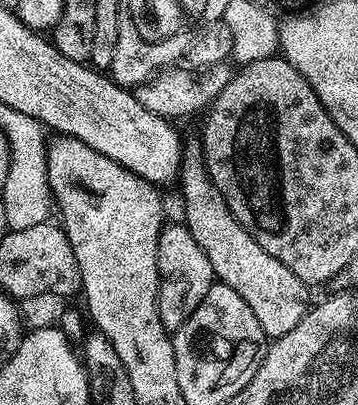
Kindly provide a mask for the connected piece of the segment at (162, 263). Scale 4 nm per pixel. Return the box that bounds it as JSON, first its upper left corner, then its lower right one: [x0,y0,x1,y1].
[157,224,216,333]

